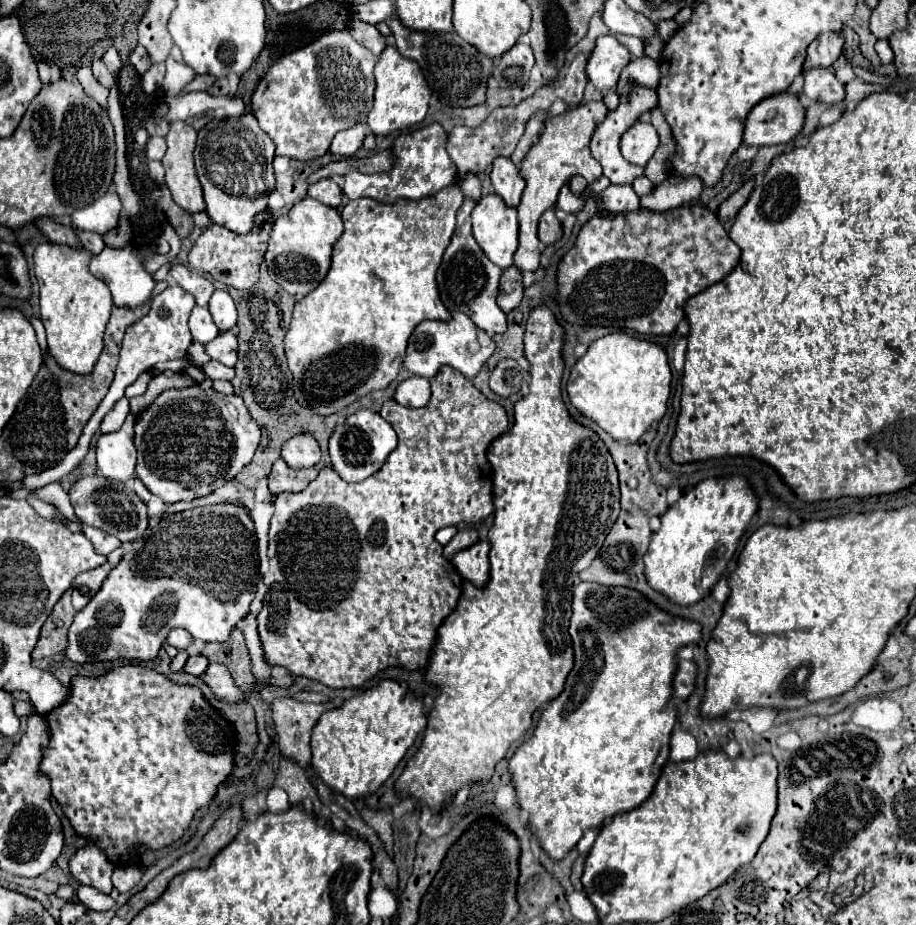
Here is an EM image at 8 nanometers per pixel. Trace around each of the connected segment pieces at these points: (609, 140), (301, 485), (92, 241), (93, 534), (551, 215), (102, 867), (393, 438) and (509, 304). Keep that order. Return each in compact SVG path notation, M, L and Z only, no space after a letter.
M635 87L629 95L629 99L621 99L617 111L609 111L607 119L597 125L595 133L593 133L593 139L591 139L591 155L601 163L603 167L603 175L611 179L611 183L619 183L619 185L631 185L637 177L643 175L643 167L637 167L637 165L631 165L629 161L623 159L623 155L619 153L619 141L621 141L621 135L637 121L637 117L645 111L649 111L651 107L657 105L657 93L655 89L643 89L643 87Z
M277 459L273 463L273 469L269 473L269 491L271 495L279 495L279 493L299 493L303 491L313 479L317 477L317 469L291 469L285 465L283 459Z
M75 231L77 233L77 239L79 239L79 243L85 247L85 249L89 249L91 253L99 253L103 247L105 247L105 243L103 243L103 237L99 235L99 233L85 233L85 231Z
M83 527L83 533L91 539L91 543L95 545L95 551L101 553L101 555L109 555L113 549L121 547L121 543L113 537L113 535L107 535L103 533L101 529L95 529L95 527Z
M549 209L541 215L539 221L539 241L547 247L553 245L557 239L561 239L561 223L555 217L555 209Z
M85 845L69 859L71 875L81 883L99 889L101 893L109 893L113 889L111 873L113 867L107 861L107 855L101 853L97 845Z
M361 409L345 419L339 419L329 439L329 455L333 469L347 483L361 483L369 475L377 473L395 447L397 447L397 435L393 427L379 413L373 413L369 409Z
M509 267L501 275L497 303L505 313L509 313L521 303L521 299L523 299L523 275L517 267Z

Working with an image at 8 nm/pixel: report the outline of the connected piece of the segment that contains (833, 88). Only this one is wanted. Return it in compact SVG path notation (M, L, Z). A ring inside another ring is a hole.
M809 69L809 73L801 73L805 79L803 93L813 99L813 101L823 101L823 103L839 103L845 93L843 93L843 83L835 77L831 69Z

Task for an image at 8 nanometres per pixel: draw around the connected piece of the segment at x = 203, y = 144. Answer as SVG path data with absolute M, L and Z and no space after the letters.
M247 113L243 117L213 119L197 137L195 167L203 185L207 215L213 223L227 227L233 233L245 235L253 227L253 217L267 209L269 193L275 189L273 175L273 141L259 129L257 119Z

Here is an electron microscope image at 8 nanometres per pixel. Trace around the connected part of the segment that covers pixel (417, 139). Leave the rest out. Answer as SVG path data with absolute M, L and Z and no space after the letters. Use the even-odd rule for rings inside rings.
M429 125L409 135L401 135L393 145L393 153L395 153L393 171L377 173L377 175L365 175L365 173L353 171L345 175L345 187L343 187L345 195L349 199L371 197L379 203L393 203L397 197L421 199L441 191L443 187L453 183L453 175L455 175L455 165L451 163L445 151L445 139L447 139L447 133L441 125Z

